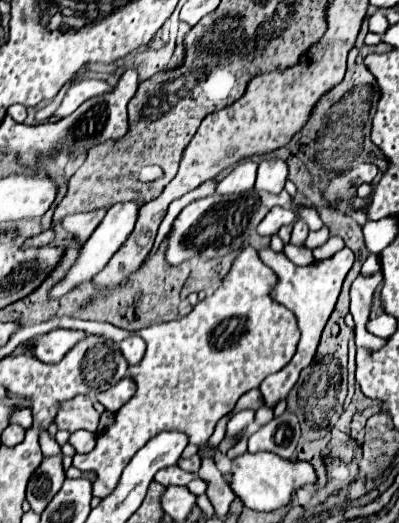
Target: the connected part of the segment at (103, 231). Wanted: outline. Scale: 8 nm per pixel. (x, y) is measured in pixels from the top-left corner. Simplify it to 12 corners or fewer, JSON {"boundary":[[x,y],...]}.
{"boundary":[[141,202],[107,210],[79,260],[51,296],[91,280],[125,244]]}

